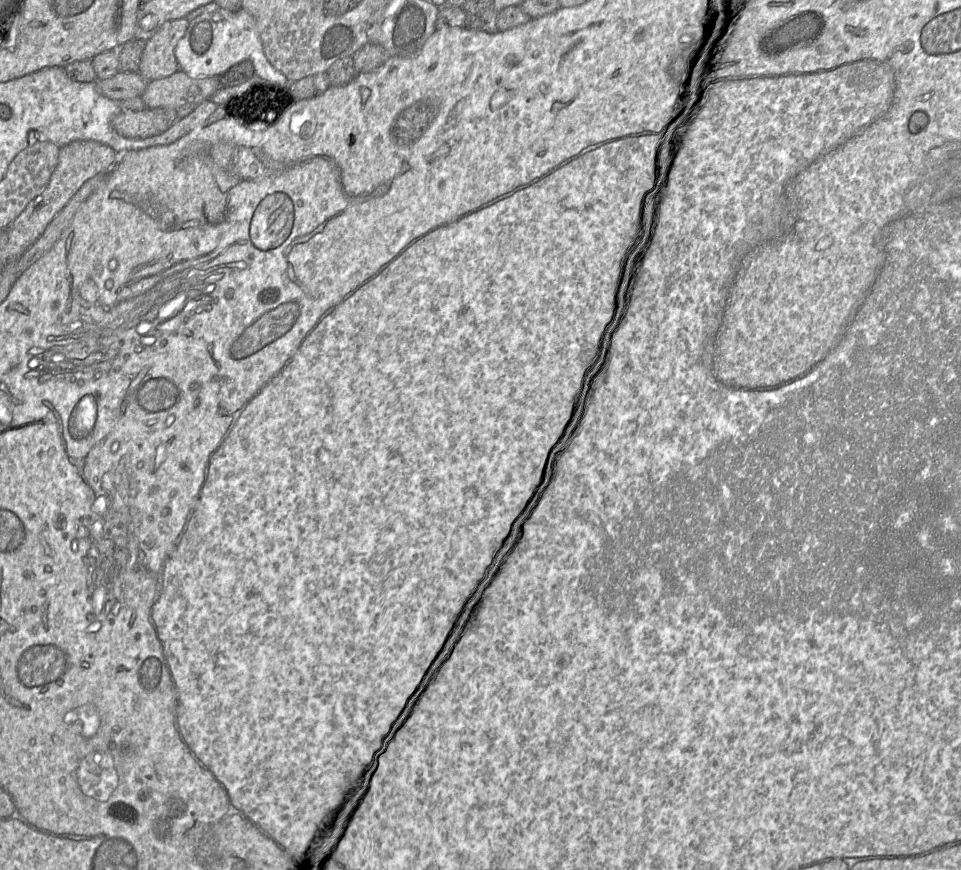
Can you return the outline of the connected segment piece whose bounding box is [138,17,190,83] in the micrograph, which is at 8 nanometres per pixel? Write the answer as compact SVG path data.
M186 17L168 21L145 42L138 72L148 83L170 77L180 69L175 49L189 24Z

